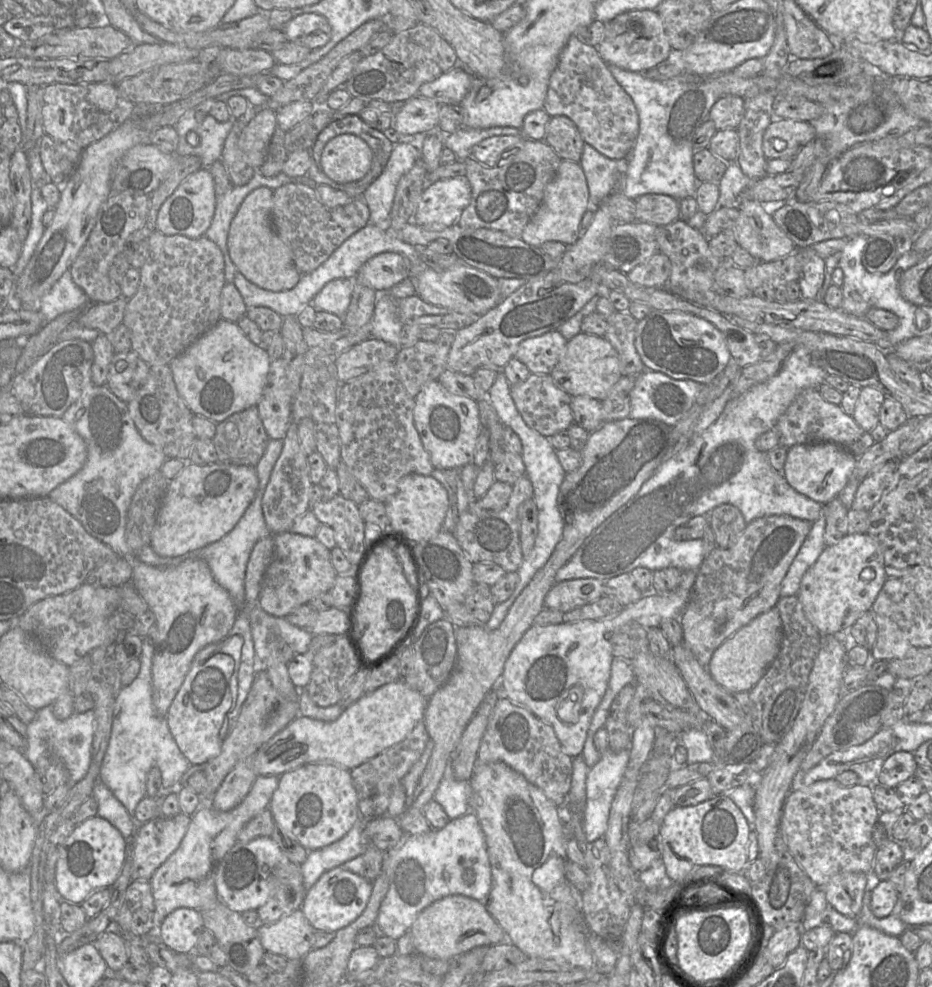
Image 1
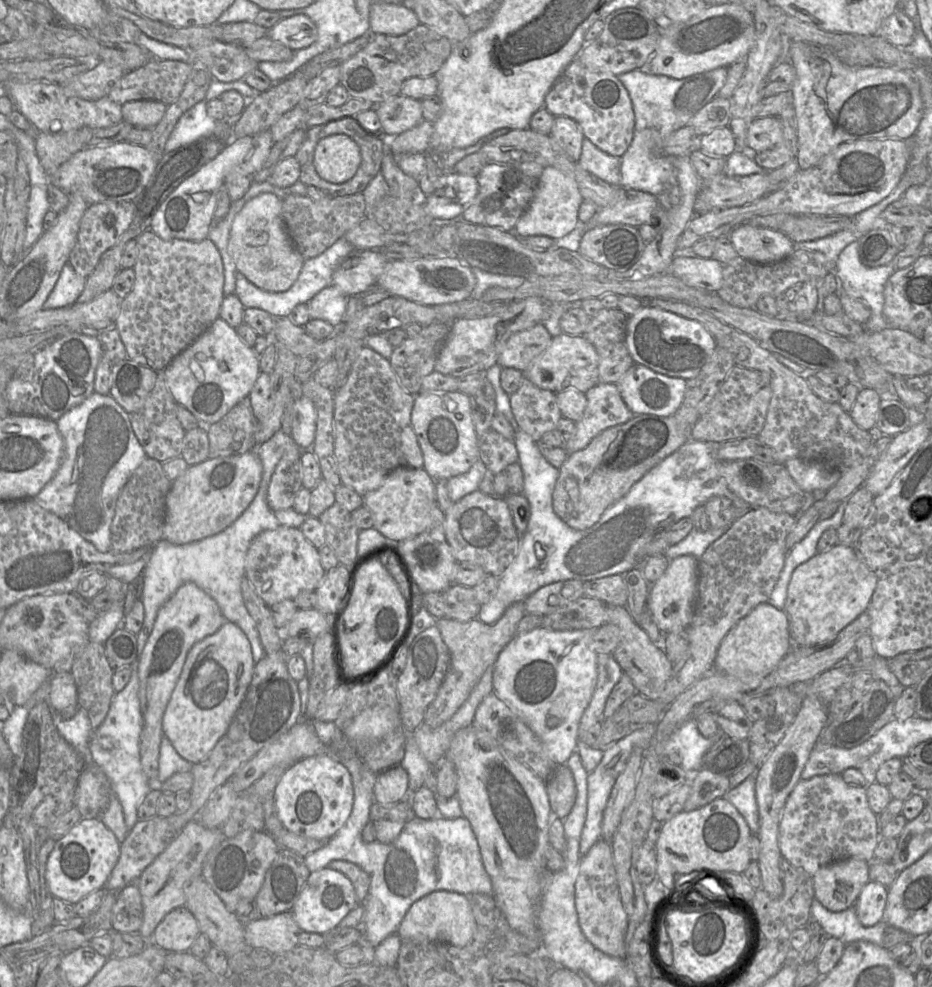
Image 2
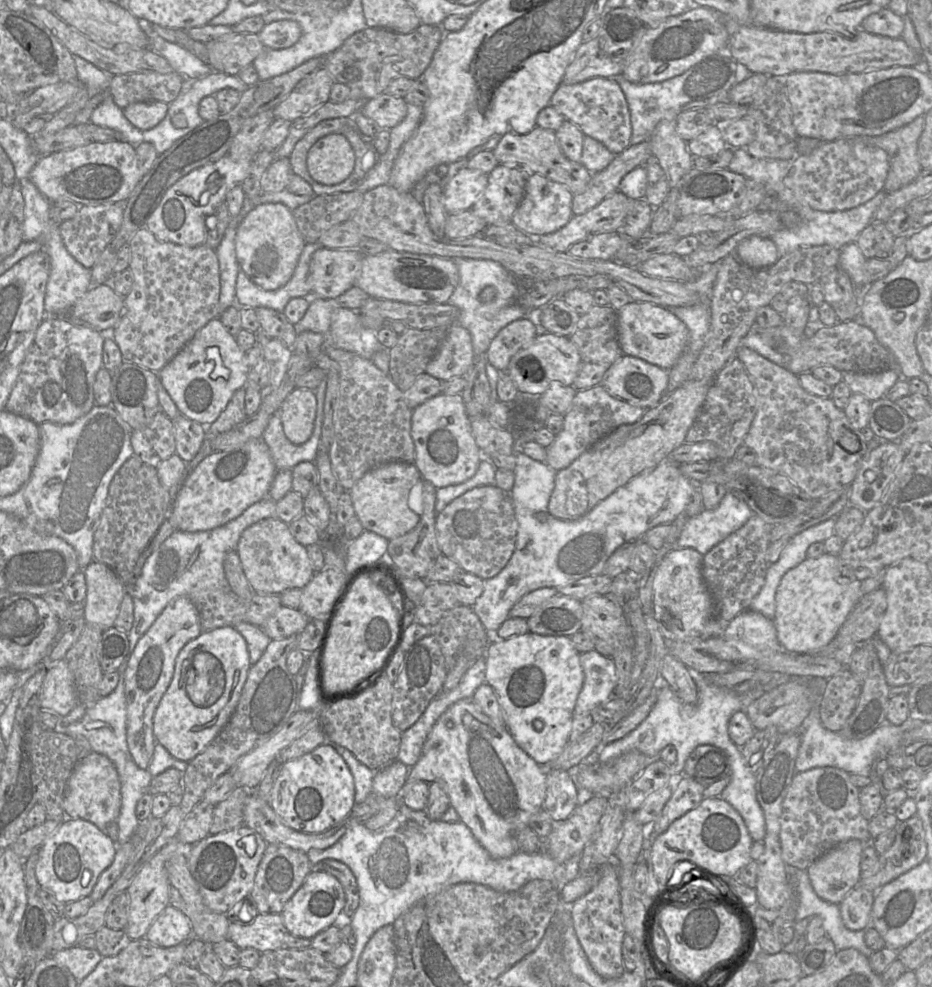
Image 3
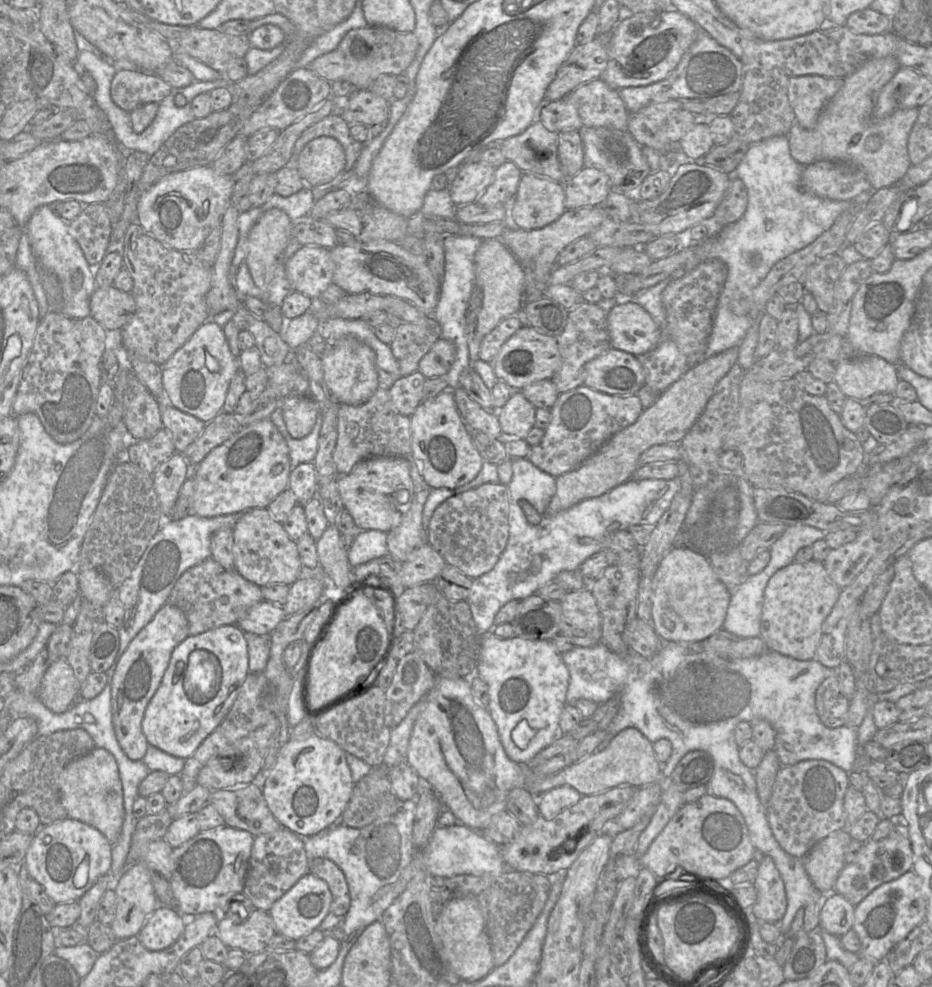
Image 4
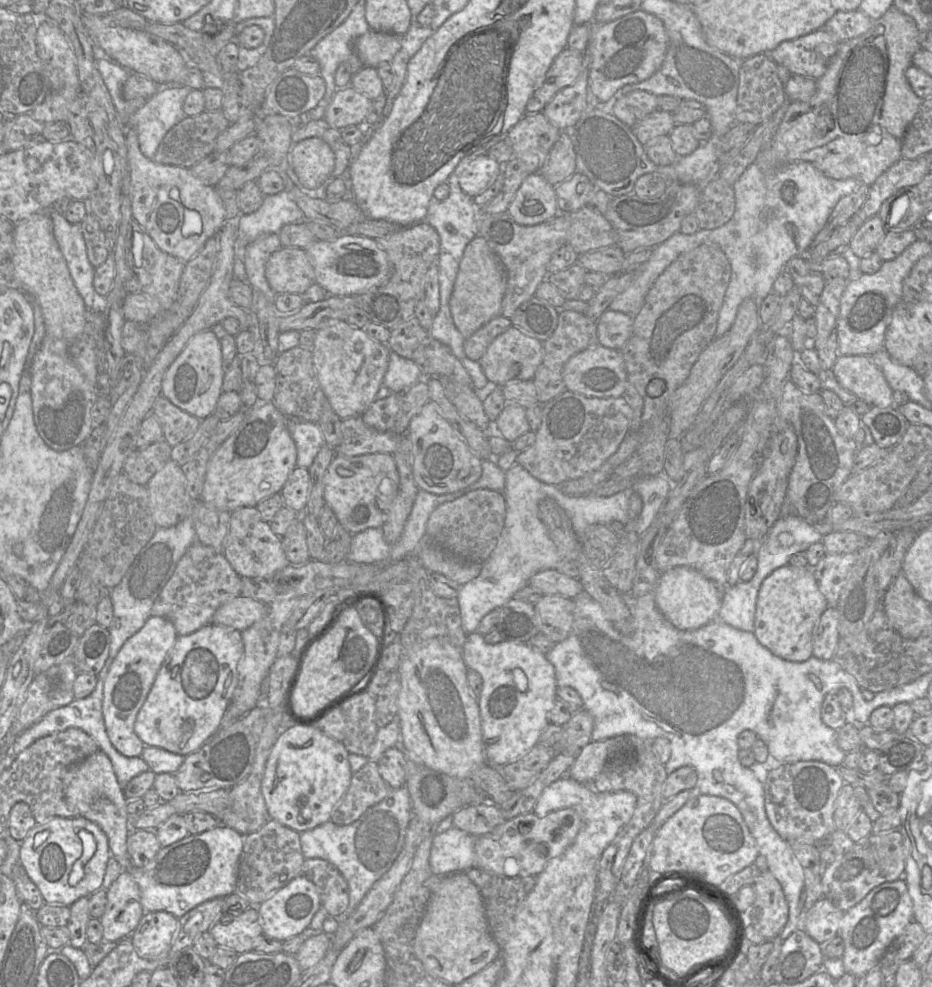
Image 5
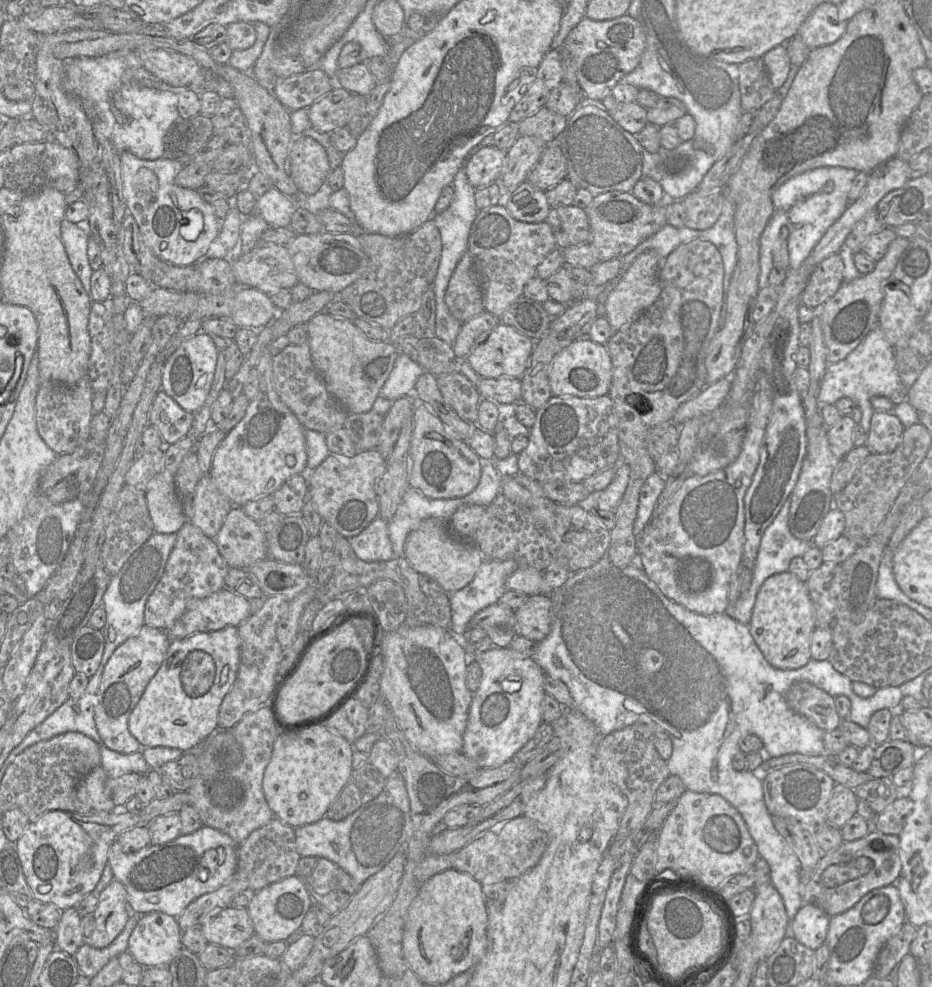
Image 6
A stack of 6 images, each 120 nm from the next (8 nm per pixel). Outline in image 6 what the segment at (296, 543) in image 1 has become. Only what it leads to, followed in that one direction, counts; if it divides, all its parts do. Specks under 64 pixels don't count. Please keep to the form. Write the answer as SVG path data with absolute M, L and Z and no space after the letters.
M233 506L214 538L229 568L247 569L267 558L267 534L240 506Z

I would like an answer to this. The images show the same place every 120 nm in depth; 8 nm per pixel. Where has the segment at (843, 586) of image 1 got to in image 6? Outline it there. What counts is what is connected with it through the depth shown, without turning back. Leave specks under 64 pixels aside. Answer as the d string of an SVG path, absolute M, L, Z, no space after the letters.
M785 571L768 577L760 587L748 624L750 633L766 661L777 669L790 670L811 659L811 638L815 631L815 609L806 582Z

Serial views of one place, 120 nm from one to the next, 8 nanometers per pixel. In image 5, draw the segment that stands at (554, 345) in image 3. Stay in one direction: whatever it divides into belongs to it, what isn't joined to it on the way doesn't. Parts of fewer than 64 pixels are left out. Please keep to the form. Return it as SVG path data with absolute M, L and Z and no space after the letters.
M511 326L492 341L479 363L486 378L503 387L510 380L532 380L542 360L543 342Z

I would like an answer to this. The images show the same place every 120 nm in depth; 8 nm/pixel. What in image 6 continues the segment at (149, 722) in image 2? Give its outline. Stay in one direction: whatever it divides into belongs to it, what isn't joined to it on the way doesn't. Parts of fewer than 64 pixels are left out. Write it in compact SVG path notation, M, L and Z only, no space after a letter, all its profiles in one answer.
M144 624L140 631L122 643L108 660L101 677L94 718L98 734L110 750L123 754L142 750L141 744L129 731L128 719L146 686L160 668L170 643L166 631Z

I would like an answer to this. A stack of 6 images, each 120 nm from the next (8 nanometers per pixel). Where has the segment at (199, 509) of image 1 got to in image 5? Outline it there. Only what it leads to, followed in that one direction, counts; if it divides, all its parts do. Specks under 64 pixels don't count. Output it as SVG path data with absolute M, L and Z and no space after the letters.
M259 402L223 442L209 461L200 500L221 511L256 507L265 498L280 493L295 469L297 449L287 428L287 419L273 402Z

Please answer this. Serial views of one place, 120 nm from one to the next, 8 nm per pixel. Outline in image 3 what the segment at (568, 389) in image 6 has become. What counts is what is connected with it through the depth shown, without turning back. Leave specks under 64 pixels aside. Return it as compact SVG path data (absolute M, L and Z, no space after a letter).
M623 354L605 373L601 385L613 396L646 410L661 401L668 381L667 370Z

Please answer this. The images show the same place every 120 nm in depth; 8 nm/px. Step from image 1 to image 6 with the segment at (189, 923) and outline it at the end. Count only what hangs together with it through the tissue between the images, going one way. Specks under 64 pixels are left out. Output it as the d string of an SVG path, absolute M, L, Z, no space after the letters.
M162 912L141 915L127 951L143 967L168 966L183 948L181 933L173 916Z

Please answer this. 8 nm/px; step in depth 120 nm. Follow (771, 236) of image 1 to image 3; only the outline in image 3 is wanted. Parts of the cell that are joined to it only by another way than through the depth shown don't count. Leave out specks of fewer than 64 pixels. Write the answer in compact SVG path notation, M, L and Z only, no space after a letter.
M754 235L744 239L737 245L734 254L753 269L769 267L779 259L776 245L765 236Z

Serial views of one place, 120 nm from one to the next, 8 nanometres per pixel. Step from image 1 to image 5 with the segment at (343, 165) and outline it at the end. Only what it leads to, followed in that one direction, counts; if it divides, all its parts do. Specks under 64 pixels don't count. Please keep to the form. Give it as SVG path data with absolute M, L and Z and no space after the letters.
M318 137L307 138L298 143L292 144L291 149L288 153L288 162L289 162L292 174L297 178L297 187L303 193L305 193L306 195L312 198L326 200L328 186L336 178L342 176L342 175L337 175L335 177L332 177L332 171L335 165L335 155L331 147L329 146L329 144L325 142L323 139Z

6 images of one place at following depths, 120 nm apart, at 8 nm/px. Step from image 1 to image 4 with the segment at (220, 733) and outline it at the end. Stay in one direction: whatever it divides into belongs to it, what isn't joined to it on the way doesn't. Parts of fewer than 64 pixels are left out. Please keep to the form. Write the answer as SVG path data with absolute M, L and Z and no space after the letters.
M237 624L188 636L172 652L161 683L148 703L142 730L150 746L187 759L230 711L248 670L248 647Z

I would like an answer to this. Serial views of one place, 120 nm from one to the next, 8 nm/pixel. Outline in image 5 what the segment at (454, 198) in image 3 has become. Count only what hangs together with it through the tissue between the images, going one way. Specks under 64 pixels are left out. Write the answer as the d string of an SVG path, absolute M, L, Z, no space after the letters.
M481 155L470 162L459 177L462 191L474 198L491 186L499 173L502 165L488 155Z

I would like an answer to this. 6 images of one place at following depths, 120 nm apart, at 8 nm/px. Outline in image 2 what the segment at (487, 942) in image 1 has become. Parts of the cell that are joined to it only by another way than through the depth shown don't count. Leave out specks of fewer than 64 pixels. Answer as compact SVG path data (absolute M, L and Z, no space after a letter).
M437 890L411 905L397 933L402 941L444 942L463 947L472 939L475 929L476 922L468 897L458 892Z

